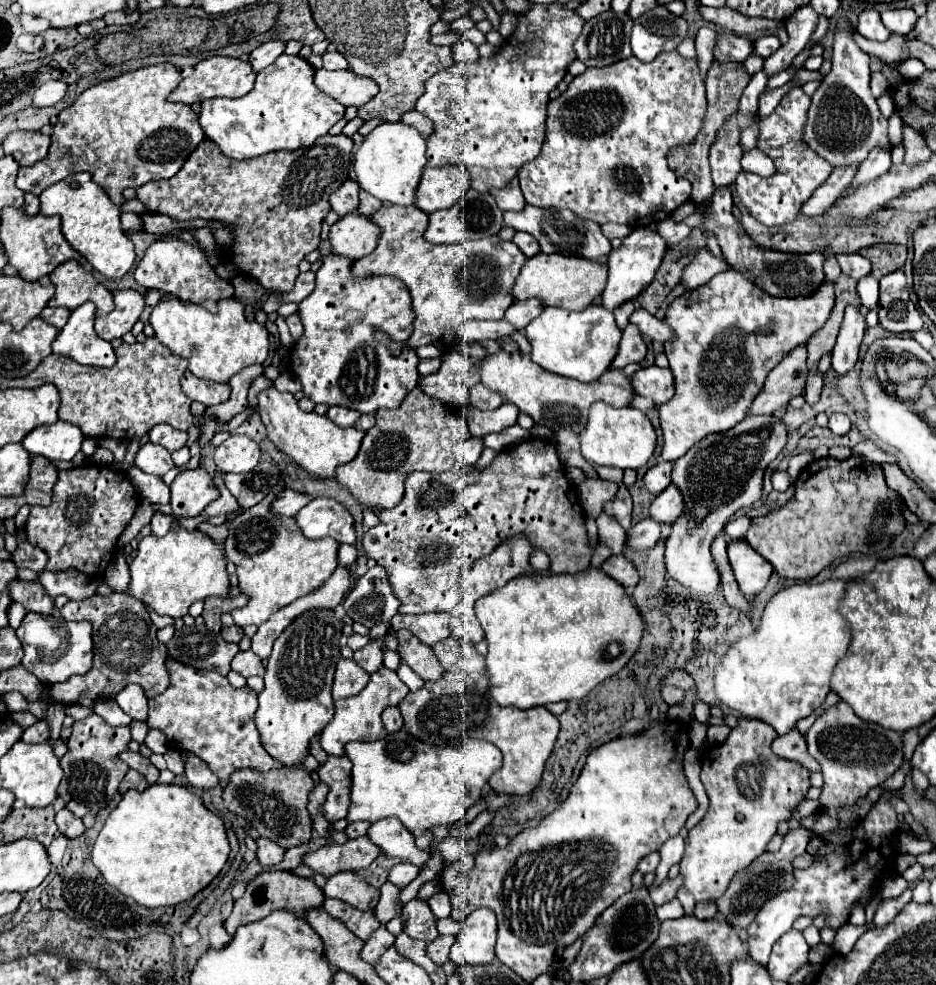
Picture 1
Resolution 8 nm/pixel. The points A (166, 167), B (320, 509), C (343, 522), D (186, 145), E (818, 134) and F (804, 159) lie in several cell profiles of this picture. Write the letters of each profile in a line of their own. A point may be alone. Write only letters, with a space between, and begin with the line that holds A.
A D
B C
E
F

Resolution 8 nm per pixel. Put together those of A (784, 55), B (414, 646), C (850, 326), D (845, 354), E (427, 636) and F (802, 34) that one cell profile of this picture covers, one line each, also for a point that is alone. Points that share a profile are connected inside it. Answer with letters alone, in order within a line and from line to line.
A F
B
C D
E

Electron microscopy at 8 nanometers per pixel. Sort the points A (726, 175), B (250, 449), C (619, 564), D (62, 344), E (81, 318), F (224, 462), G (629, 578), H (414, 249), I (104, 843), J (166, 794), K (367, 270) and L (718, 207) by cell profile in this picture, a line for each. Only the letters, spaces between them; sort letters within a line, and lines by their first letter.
A
B F
C G
D E
H K
I J
L

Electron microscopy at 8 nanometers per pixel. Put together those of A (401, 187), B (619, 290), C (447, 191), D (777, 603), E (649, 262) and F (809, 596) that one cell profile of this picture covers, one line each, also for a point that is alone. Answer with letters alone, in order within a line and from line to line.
A
B E
C
D F

